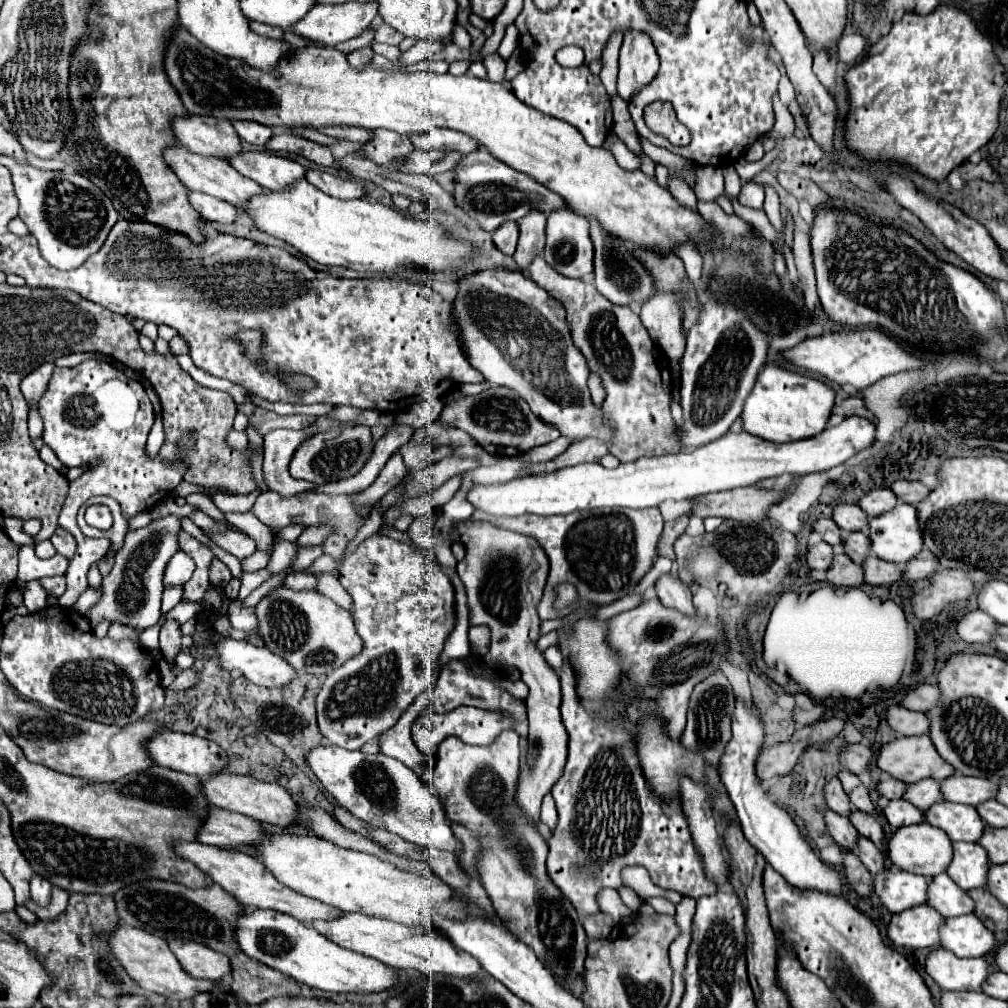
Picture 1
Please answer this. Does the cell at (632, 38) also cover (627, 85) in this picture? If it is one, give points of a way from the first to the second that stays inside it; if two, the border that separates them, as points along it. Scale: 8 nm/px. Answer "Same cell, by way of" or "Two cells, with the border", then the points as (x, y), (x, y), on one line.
Same cell, by way of (627, 61)

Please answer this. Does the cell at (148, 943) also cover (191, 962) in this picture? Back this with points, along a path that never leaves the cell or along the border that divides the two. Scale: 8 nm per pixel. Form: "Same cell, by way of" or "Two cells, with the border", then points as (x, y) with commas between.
Two cells, with the border (169, 941), (170, 950), (174, 953), (174, 956), (178, 958), (178, 962), (180, 962), (182, 968), (188, 974), (190, 974), (191, 977), (217, 982)

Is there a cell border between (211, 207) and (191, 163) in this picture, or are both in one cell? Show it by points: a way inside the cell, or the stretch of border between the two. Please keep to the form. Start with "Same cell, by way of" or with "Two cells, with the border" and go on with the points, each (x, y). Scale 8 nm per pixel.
Two cells, with the border (188, 189), (203, 192), (208, 194), (208, 196), (228, 202), (228, 204), (237, 208), (241, 213)

